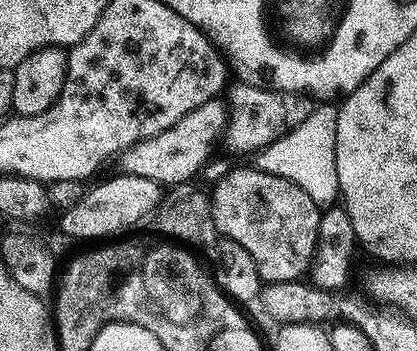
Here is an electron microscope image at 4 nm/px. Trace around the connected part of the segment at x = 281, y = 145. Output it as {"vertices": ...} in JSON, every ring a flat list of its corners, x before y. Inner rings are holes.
{"vertices":[[326,102,315,107,309,116,302,117,299,124,290,127,280,138,276,138,264,148,257,149,256,167,261,172,279,176,304,190,312,202,319,206,333,205,339,199,336,178,336,118,338,108]]}

